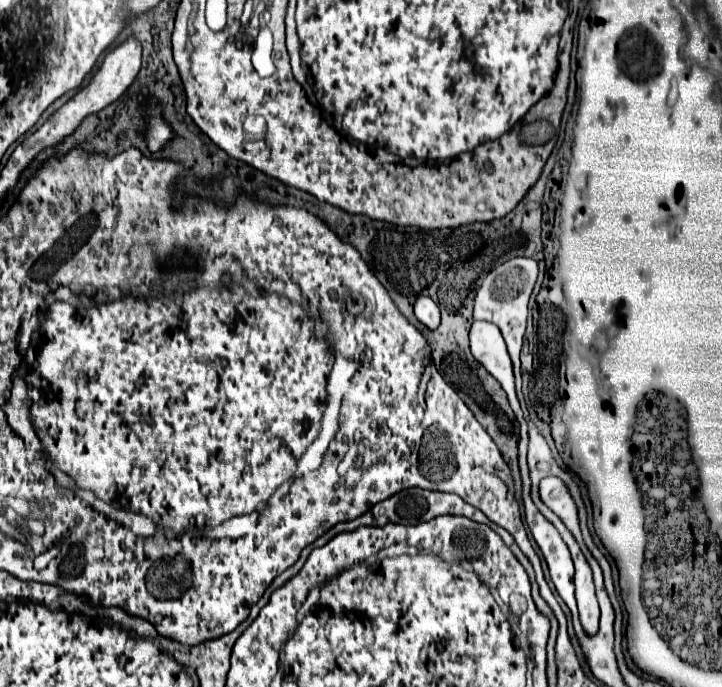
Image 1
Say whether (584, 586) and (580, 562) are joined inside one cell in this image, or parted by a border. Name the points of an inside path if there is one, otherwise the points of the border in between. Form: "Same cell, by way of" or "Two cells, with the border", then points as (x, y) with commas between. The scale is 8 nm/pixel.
Same cell, by way of (582, 574)

